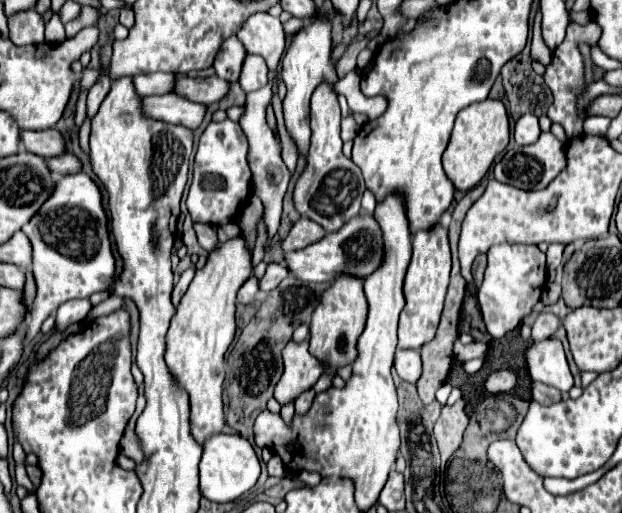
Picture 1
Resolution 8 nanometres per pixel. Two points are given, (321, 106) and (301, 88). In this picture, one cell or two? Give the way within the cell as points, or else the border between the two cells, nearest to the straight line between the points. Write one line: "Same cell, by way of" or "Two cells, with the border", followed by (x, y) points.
Two cells, with the border (306, 155), (310, 147), (311, 138), (310, 122), (312, 94), (316, 91), (316, 88), (320, 87), (321, 83), (330, 81), (334, 85)

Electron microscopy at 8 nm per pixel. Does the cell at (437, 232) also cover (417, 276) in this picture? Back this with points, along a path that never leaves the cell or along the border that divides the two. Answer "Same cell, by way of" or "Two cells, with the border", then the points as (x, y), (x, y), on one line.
Same cell, by way of (421, 262)

